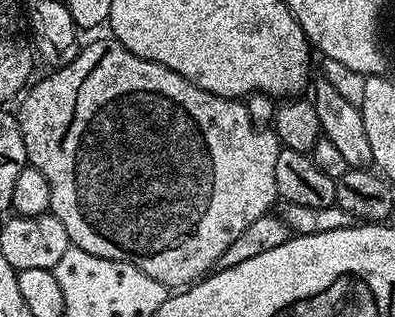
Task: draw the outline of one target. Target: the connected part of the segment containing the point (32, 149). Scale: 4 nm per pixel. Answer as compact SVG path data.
M105 35L101 41L92 41L88 46L85 44L72 62L48 74L49 77L42 78L23 94L24 102L18 108L22 143L26 143L28 165L42 171L50 183L52 216L59 219L62 227L66 227L69 242L82 251L90 251L90 255L98 255L102 259L128 261L134 267L146 271L150 279L158 279L158 283L163 285L187 287L201 280L215 266L226 247L230 247L230 243L234 243L234 239L238 239L238 235L242 235L242 231L246 231L254 219L269 216L271 209L268 208L277 204L276 168L282 146L271 128L259 129L256 126L243 100L214 95L190 83L170 67L134 55L134 51L127 49L111 35Z

